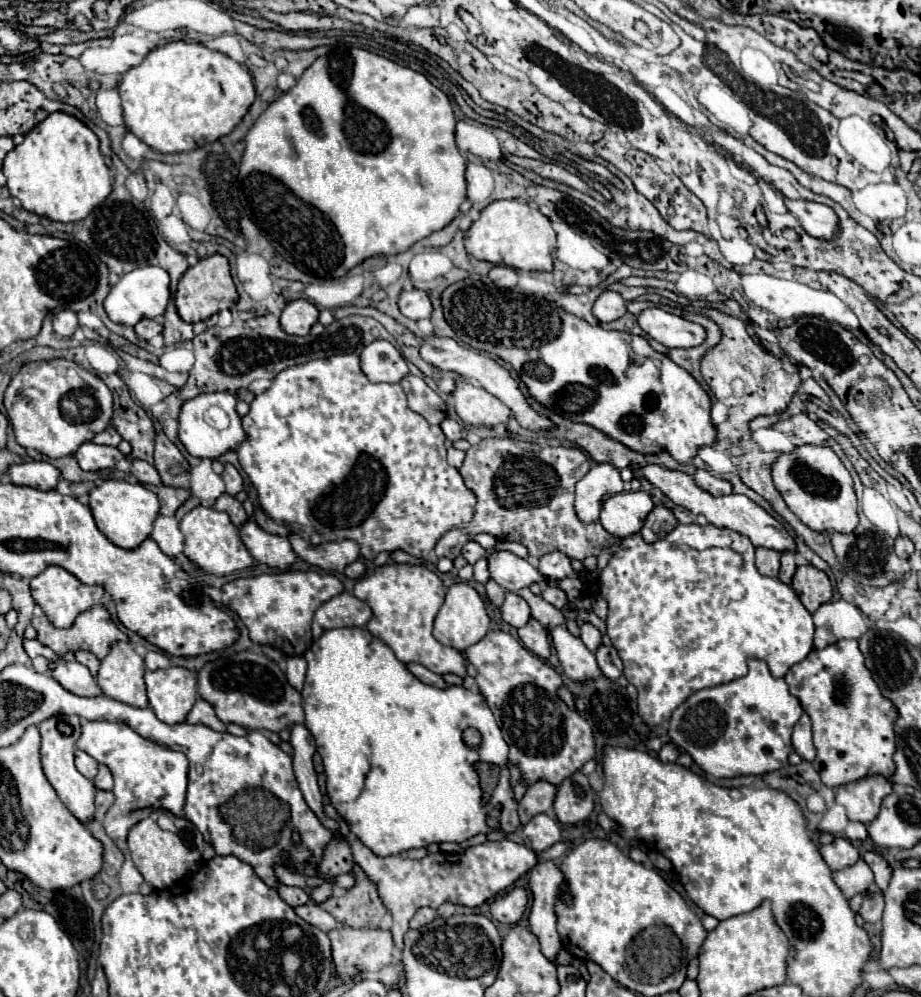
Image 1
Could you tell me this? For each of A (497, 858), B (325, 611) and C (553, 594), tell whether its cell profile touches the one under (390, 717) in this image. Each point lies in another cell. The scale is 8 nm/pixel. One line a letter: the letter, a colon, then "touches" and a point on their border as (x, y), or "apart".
A: touches (373, 851)
B: touches (338, 627)
C: apart

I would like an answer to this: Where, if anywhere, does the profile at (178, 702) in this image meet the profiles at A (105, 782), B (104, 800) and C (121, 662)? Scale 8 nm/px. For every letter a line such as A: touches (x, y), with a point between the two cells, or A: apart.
A: apart
B: apart
C: touches (146, 689)

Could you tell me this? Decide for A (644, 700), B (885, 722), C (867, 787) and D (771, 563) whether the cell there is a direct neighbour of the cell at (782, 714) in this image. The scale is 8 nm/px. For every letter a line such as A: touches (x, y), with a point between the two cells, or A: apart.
A: touches (729, 681)
B: touches (793, 694)
C: apart
D: apart

